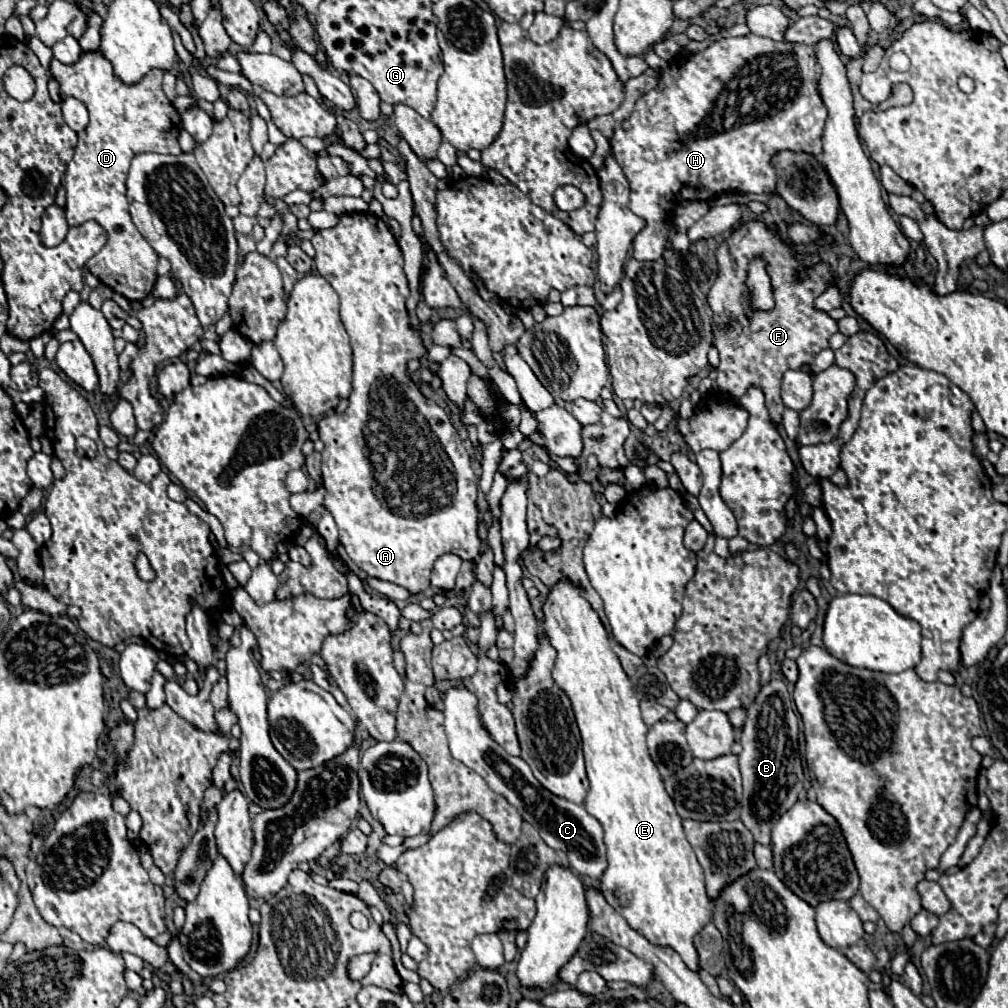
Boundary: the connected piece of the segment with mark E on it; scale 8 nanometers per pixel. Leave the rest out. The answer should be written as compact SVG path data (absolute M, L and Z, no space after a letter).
M560 579L550 587L548 599L542 605L544 621L542 631L550 645L556 649L556 661L552 669L552 679L568 695L574 717L582 737L582 751L586 761L586 773L590 779L588 797L584 807L594 815L604 827L604 841L608 847L608 869L600 879L600 891L606 901L644 937L658 945L670 945L680 953L684 963L698 971L698 953L694 949L694 935L710 921L712 901L706 895L702 867L684 835L682 819L674 809L674 801L664 789L664 781L650 759L646 747L648 727L642 721L638 697L632 691L632 683L622 671L616 653L610 649L608 631L604 629L598 613L580 595L578 587L568 579Z

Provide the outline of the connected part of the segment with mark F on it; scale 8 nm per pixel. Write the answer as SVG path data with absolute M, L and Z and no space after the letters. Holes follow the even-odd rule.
M758 219L734 227L732 235L714 253L718 261L718 277L710 287L706 301L712 309L714 347L720 353L720 365L716 369L718 387L728 397L742 397L750 387L762 389L770 421L778 425L784 411L784 403L780 399L780 381L784 371L798 371L802 365L810 365L814 357L828 347L830 335L838 331L836 319L814 307L816 297L830 287L830 265L816 263L802 271L798 257L794 255L794 245L784 241L776 227ZM756 257L764 259L772 281L774 309L770 311L754 311L748 305L750 291L746 287L746 273L750 261Z

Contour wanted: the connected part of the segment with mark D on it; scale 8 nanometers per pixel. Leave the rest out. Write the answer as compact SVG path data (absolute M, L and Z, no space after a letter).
M100 51L82 53L82 57L74 65L64 65L52 57L48 75L60 83L60 95L76 97L78 101L82 101L86 105L86 109L90 113L90 123L86 125L84 131L78 133L76 153L74 153L72 161L68 163L66 175L62 179L62 185L66 187L66 207L64 209L66 209L68 225L78 225L88 219L94 219L106 229L108 243L86 265L88 265L90 273L94 277L98 277L104 285L108 285L112 291L124 295L130 301L142 301L154 287L158 255L132 223L132 217L128 213L128 201L126 201L126 175L128 175L132 157L138 153L156 151L156 153L178 155L182 151L178 145L178 133L180 133L180 125L182 125L180 113L174 109L174 105L162 91L162 71L148 71L138 83L128 85L128 83L122 83L114 75L114 67L110 67L110 61Z

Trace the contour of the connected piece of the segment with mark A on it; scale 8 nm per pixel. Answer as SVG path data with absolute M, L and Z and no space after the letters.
M368 211L340 213L336 227L316 231L310 241L316 249L314 263L316 263L318 273L334 287L334 291L340 297L340 317L342 317L342 323L344 323L344 327L350 335L350 343L352 343L352 349L354 349L354 377L352 377L352 393L348 397L350 405L348 405L344 415L326 415L318 423L320 439L324 443L324 449L322 449L322 485L326 489L324 505L332 513L332 517L338 525L338 531L340 531L338 539L344 545L348 557L362 571L366 571L370 577L402 585L414 595L424 593L424 591L430 589L432 565L440 555L452 553L452 555L458 555L460 559L466 559L466 561L476 561L478 555L482 555L482 539L478 537L478 509L476 509L476 487L478 487L478 483L476 483L476 475L474 475L472 465L470 465L470 455L466 453L466 449L464 449L464 445L462 445L462 441L460 441L460 437L458 437L458 433L456 433L456 429L450 421L450 415L440 405L436 405L436 401L426 399L420 393L418 385L406 373L406 363L410 359L422 359L426 355L426 349L422 345L420 333L414 331L408 323L408 313L406 313L404 303L406 303L406 297L410 295L410 289L408 289L408 281L406 281L404 269L402 269L404 267L404 257L402 257L402 251L398 247L396 237L390 231L390 227L380 217L376 217Z

